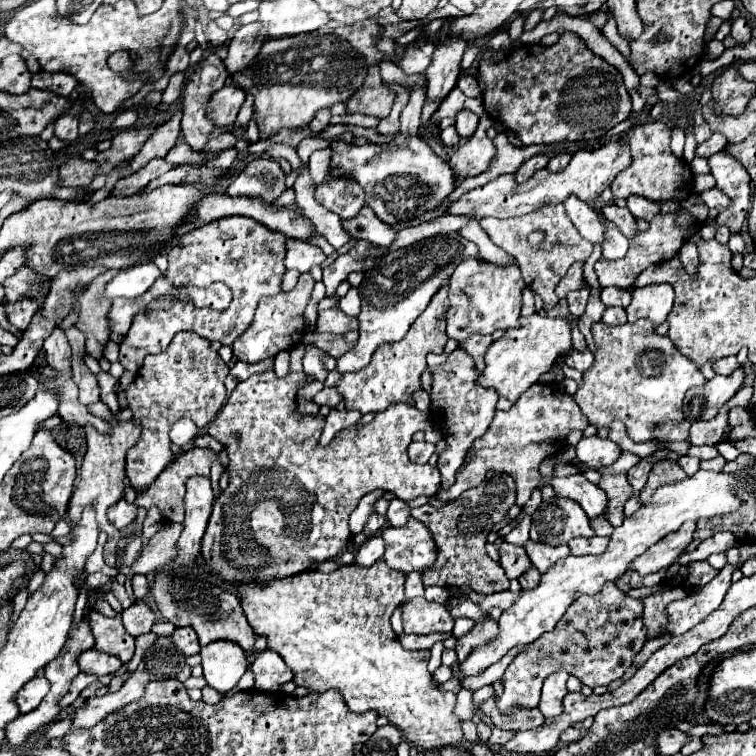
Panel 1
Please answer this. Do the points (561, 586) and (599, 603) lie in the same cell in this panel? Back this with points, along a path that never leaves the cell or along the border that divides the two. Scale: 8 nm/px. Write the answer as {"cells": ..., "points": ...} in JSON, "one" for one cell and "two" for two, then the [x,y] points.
{"cells":"two","points":[[582,594],[594,595],[603,588],[603,585],[607,581],[615,582]]}

